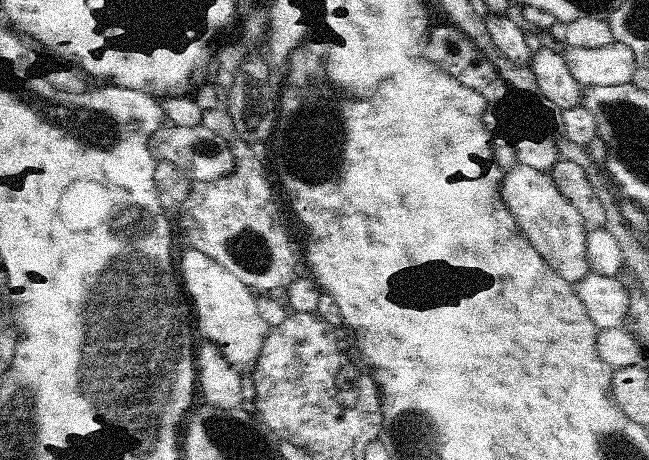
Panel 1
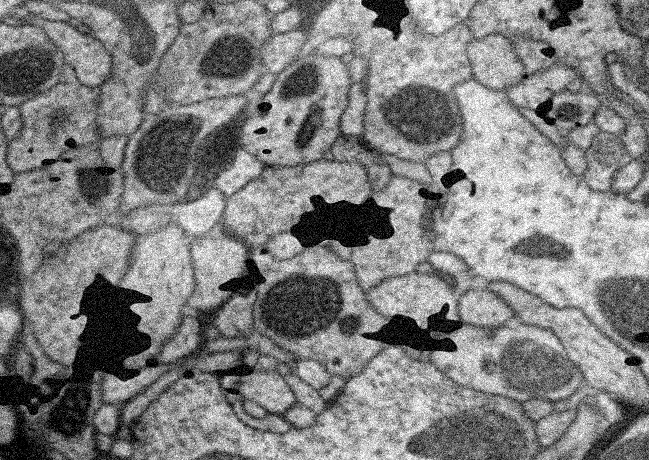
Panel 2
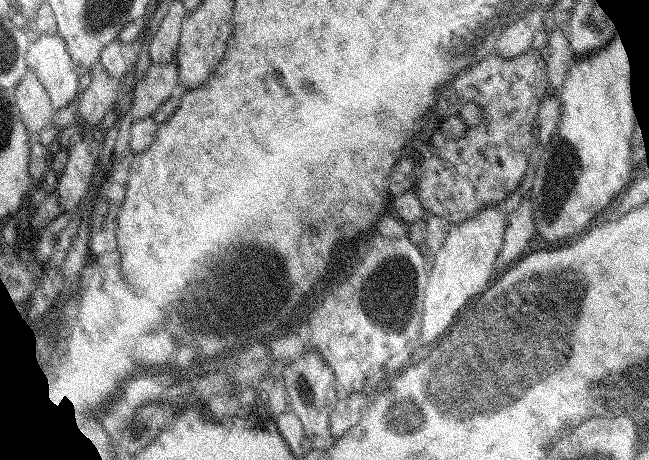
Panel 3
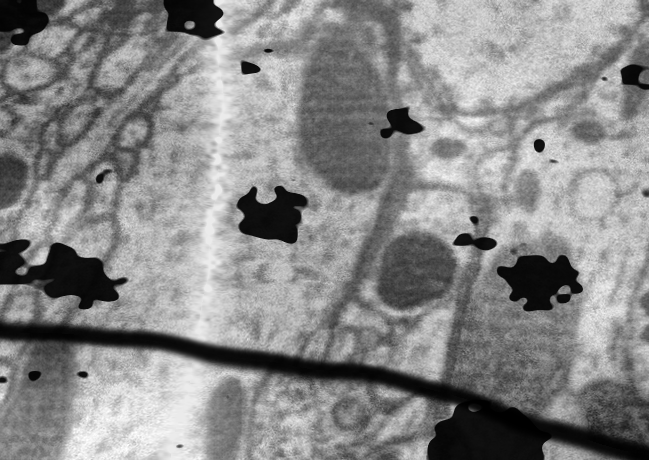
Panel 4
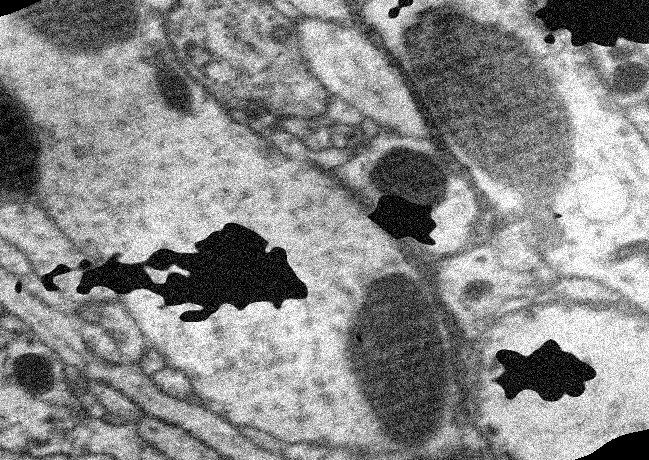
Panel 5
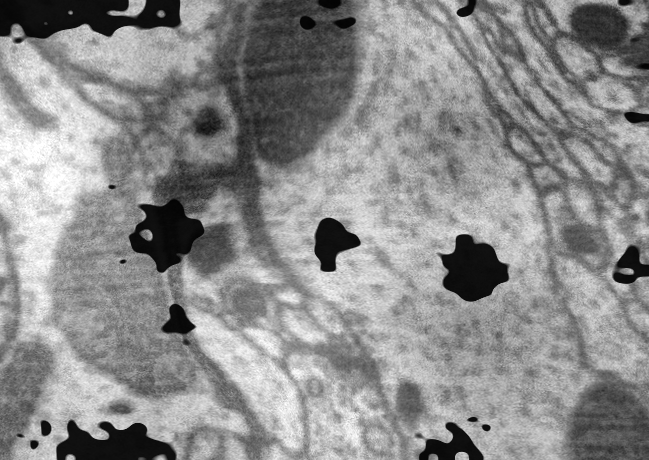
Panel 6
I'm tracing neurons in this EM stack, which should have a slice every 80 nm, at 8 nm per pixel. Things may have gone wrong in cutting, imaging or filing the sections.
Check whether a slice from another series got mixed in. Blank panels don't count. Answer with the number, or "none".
2

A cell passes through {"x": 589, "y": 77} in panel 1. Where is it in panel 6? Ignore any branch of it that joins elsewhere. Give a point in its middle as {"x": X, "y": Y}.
{"x": 613, "y": 94}

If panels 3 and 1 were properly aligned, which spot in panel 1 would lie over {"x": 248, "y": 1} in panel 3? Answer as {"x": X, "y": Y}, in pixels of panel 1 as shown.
{"x": 564, "y": 304}

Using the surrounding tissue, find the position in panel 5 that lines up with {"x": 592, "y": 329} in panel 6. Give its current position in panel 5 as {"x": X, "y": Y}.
{"x": 48, "y": 232}

